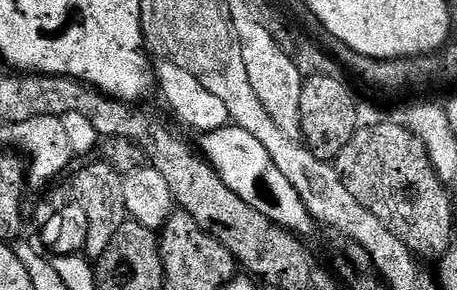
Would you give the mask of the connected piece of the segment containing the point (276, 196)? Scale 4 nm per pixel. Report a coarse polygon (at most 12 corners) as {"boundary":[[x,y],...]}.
{"boundary":[[229,125],[200,154],[250,209],[303,237],[314,221],[261,142]]}

